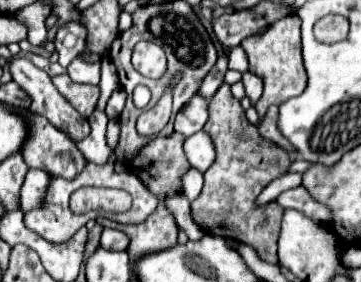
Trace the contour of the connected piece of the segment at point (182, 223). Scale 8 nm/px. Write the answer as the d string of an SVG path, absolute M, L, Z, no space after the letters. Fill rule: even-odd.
M183 194L167 199L166 206L174 215L177 225L188 234L190 240L196 242L196 240L204 238L204 232L198 226L194 226L194 221L190 214L190 203Z

